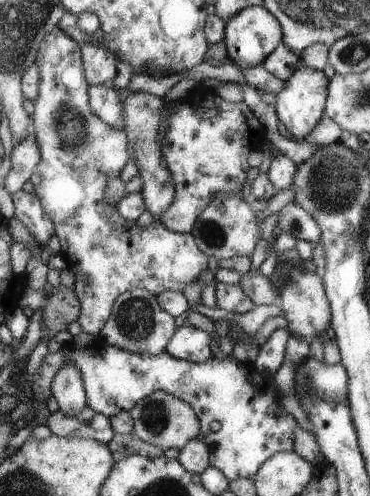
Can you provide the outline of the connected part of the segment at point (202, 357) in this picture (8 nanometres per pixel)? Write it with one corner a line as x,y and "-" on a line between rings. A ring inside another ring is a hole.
186,323
177,327
165,345
165,352
179,360
203,362
212,356
210,335

